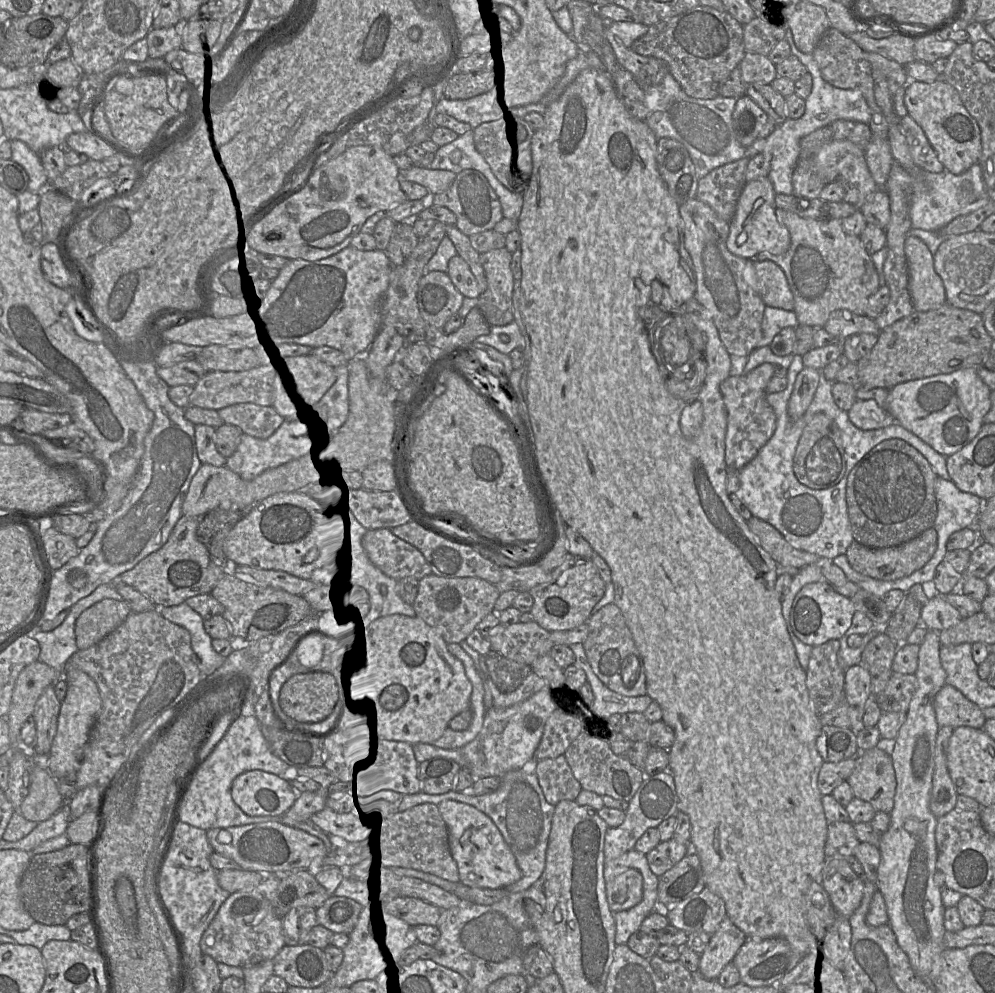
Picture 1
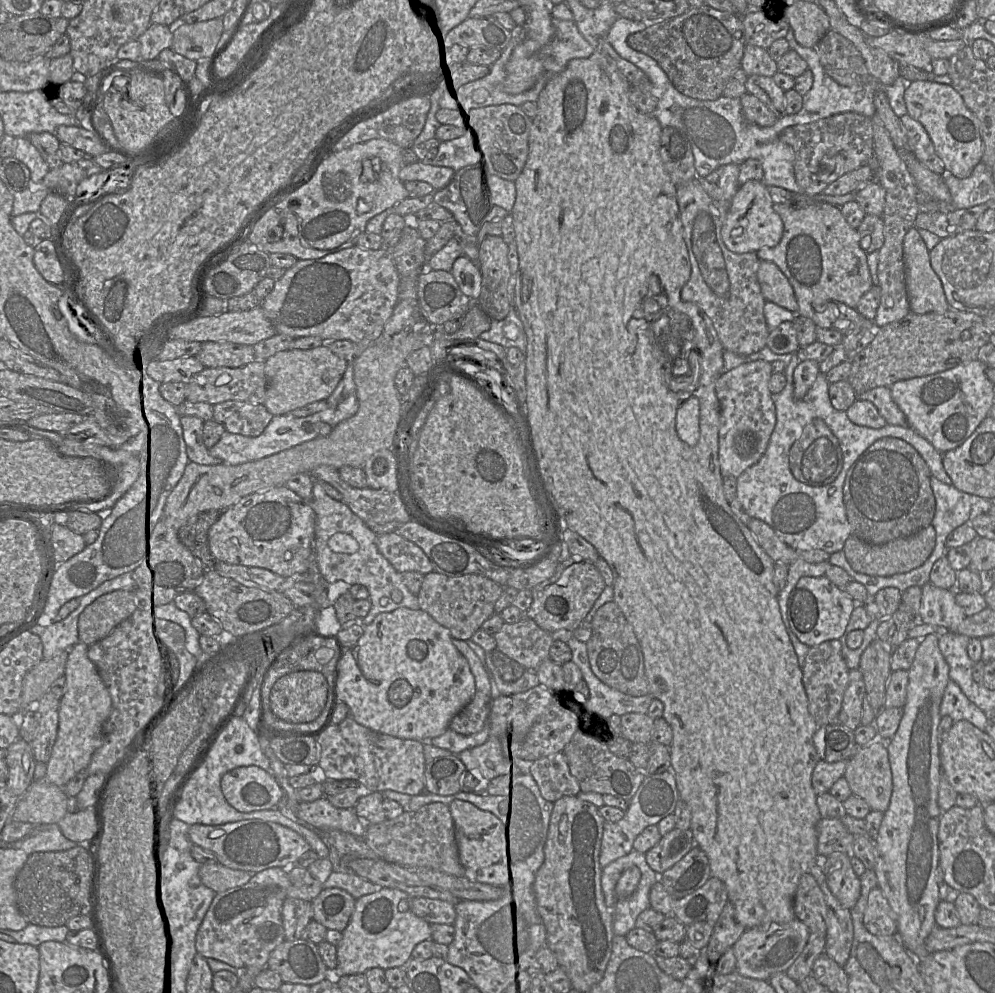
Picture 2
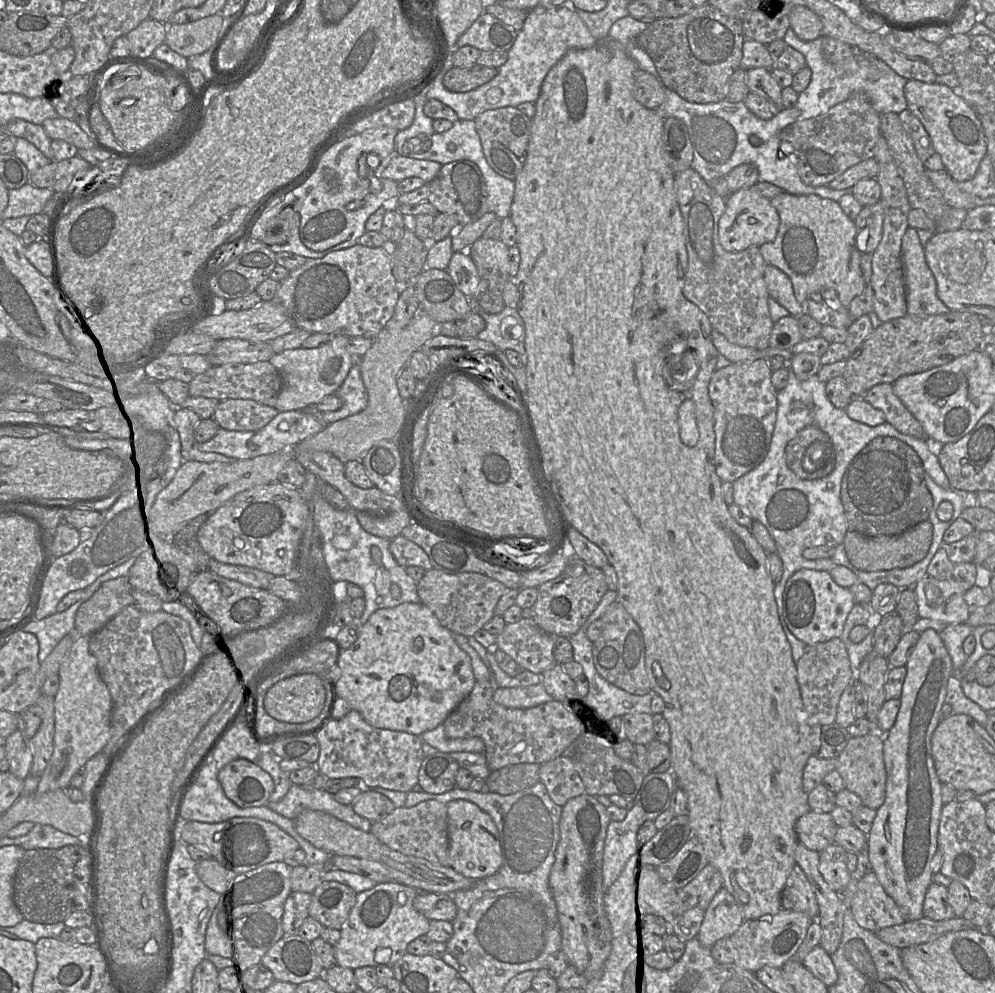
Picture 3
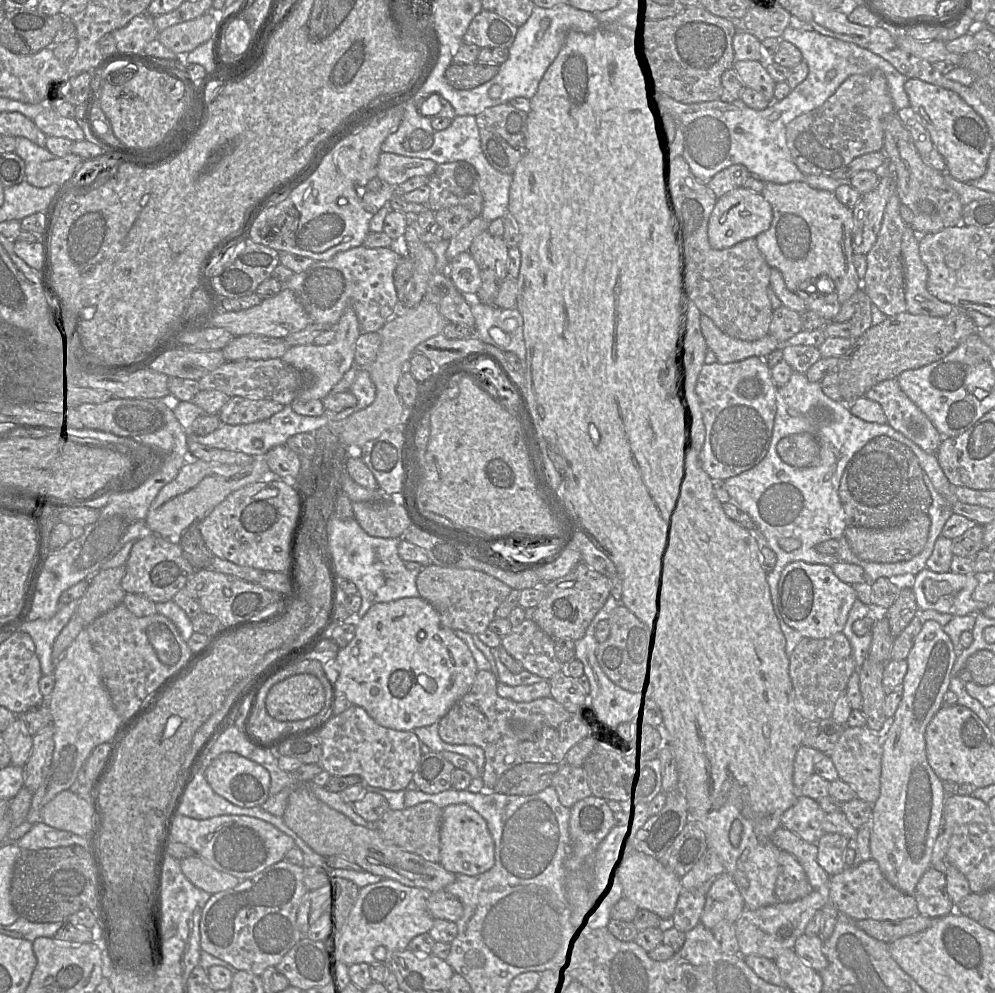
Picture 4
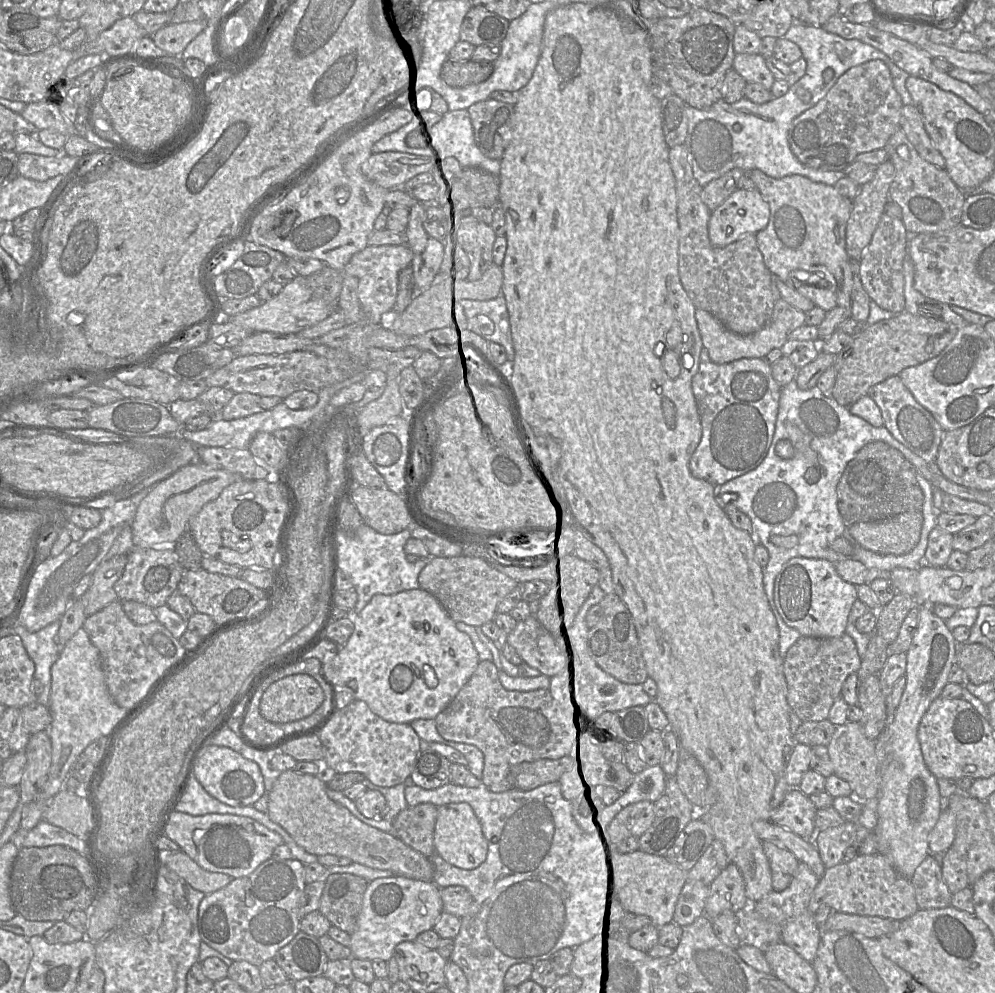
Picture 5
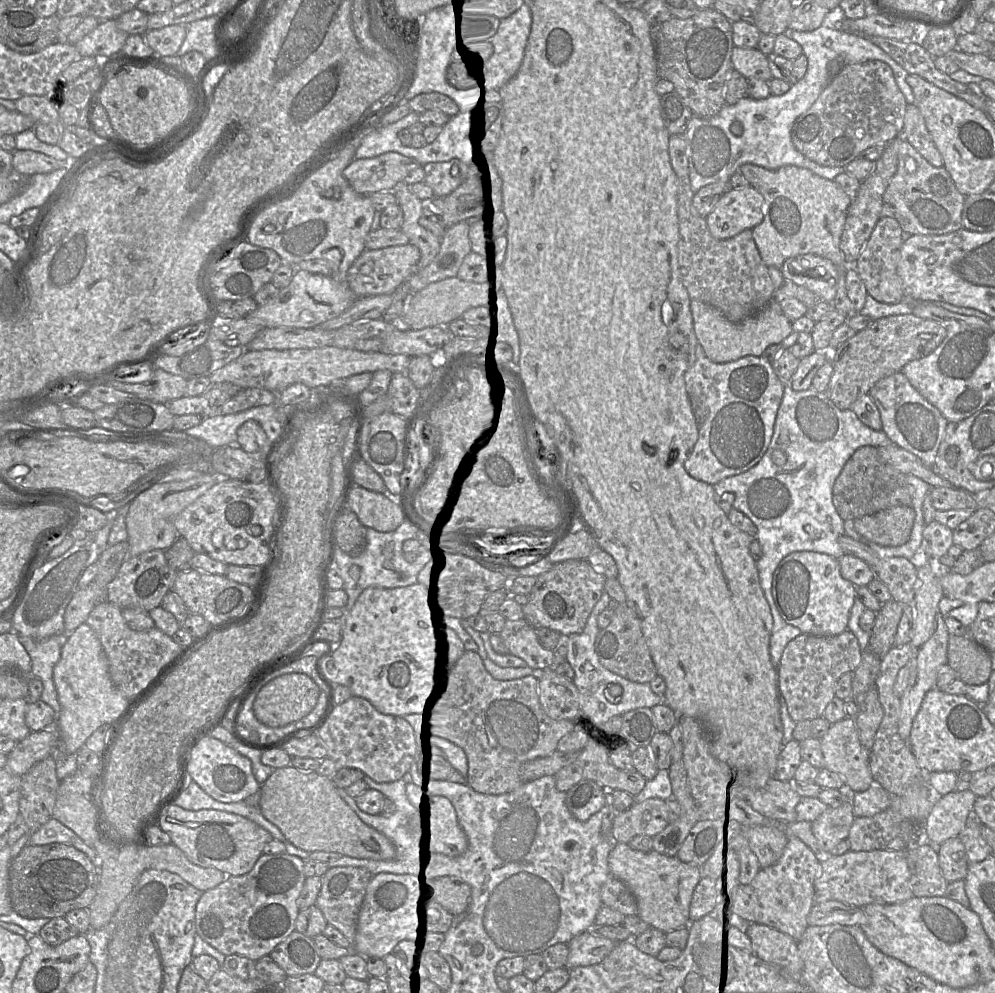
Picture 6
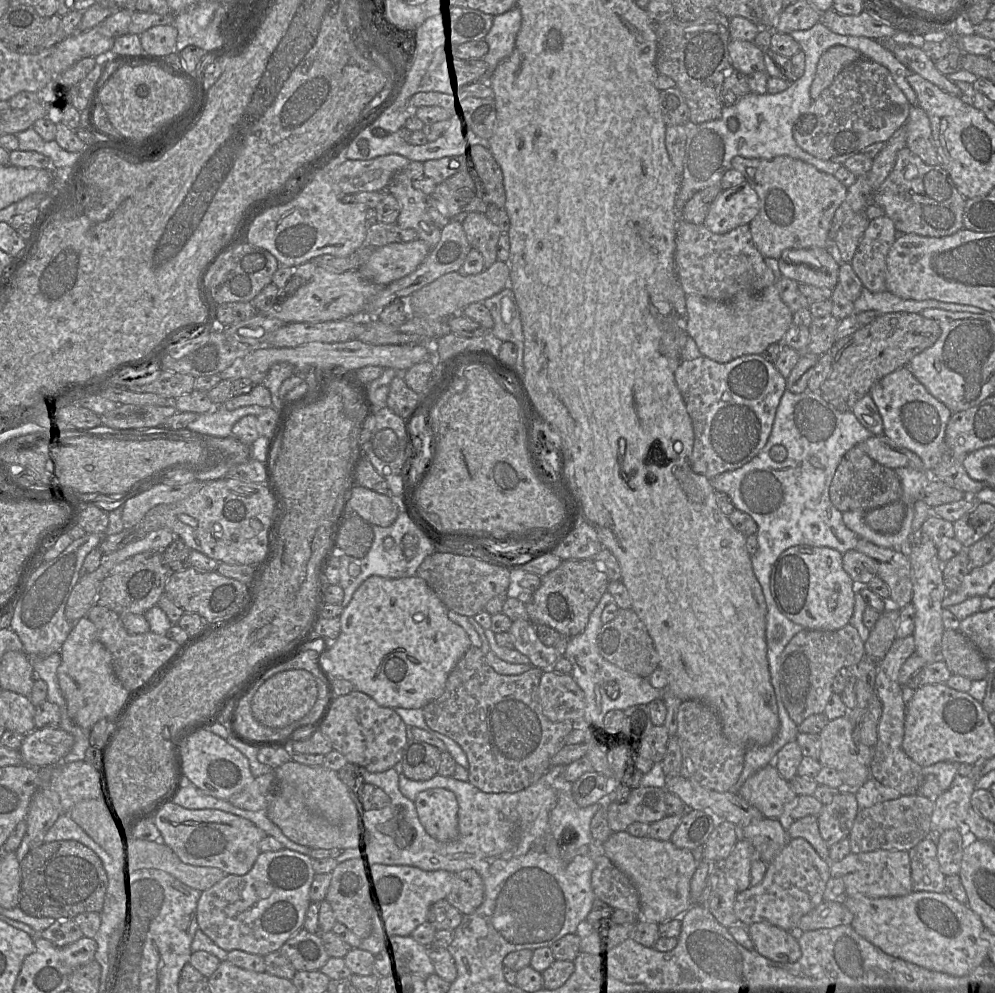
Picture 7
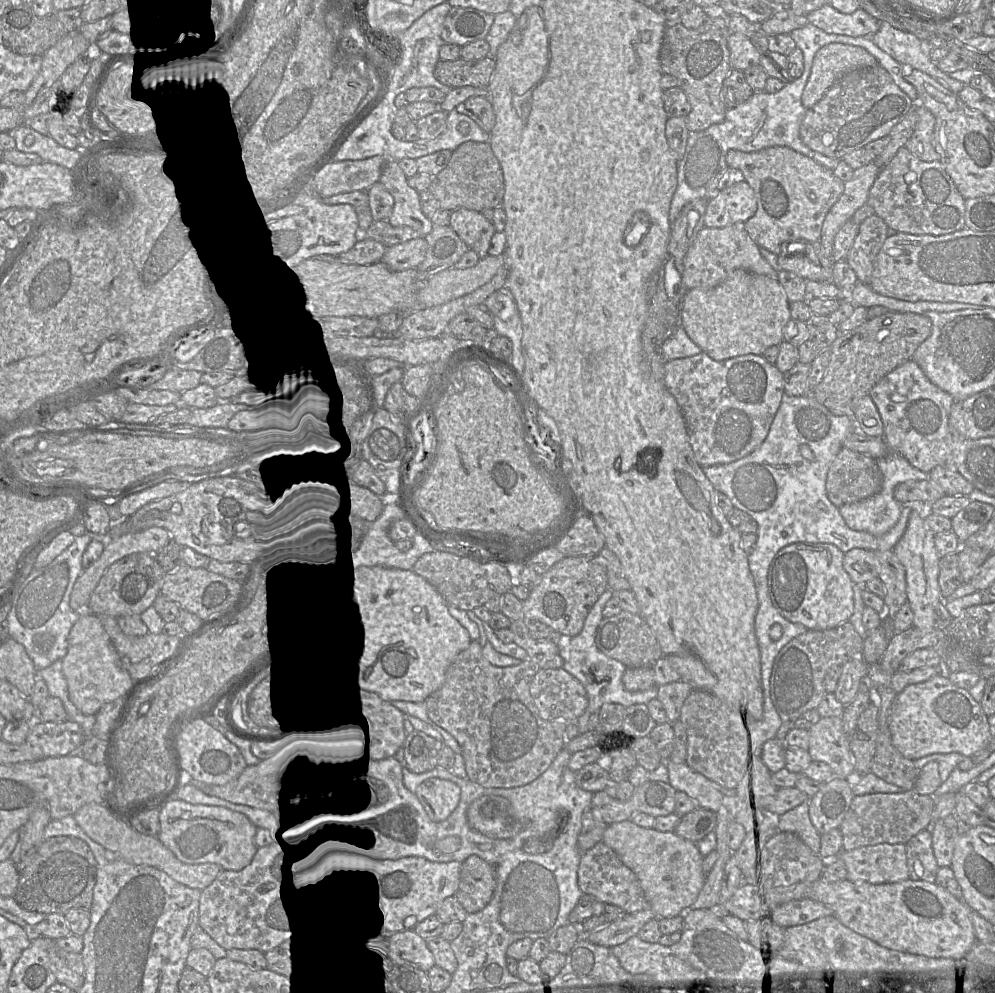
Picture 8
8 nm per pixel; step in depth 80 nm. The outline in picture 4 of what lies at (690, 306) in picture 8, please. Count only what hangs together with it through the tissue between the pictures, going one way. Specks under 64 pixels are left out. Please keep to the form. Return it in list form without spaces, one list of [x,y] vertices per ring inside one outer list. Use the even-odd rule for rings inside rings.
[[[703,316],[701,325],[709,349],[716,356],[717,362],[722,364],[742,361],[752,356],[765,358],[781,346],[770,334],[754,341],[733,338],[720,330],[712,320]]]

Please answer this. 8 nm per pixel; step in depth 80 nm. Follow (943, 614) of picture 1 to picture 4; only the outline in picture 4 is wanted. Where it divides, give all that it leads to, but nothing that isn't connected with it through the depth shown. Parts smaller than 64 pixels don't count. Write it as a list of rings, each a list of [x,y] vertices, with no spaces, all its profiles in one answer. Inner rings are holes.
[[[927,567],[910,581],[918,612],[935,610],[953,616],[977,614],[978,607],[973,600],[973,592],[979,580],[976,574],[933,572]]]

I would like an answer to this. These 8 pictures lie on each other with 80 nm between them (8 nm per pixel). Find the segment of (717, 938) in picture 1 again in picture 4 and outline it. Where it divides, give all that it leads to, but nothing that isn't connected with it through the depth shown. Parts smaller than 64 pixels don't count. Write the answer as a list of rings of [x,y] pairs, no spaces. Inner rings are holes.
[[[724,872],[706,894],[700,922],[712,930],[721,921],[735,923],[744,909],[745,902],[734,879],[728,872]]]

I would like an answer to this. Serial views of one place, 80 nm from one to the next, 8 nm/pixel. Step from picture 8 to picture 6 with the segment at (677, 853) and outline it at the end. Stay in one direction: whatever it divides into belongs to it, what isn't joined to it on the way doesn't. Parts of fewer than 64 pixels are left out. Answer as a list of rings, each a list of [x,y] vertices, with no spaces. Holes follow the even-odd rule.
[[[628,843],[614,845],[608,856],[608,865],[611,874],[621,880],[634,895],[638,916],[652,928],[666,934],[690,923],[690,904],[695,887],[702,878],[701,867],[654,850],[634,850]]]

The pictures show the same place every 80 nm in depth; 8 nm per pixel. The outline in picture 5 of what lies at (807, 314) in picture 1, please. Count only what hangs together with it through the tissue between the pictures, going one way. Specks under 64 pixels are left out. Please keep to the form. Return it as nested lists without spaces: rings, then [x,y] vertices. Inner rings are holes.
[[[759,169],[745,173],[769,204],[769,223],[755,235],[765,266],[771,274],[794,287],[792,276],[795,280],[813,280],[809,275],[797,272],[807,270],[818,276],[814,279],[820,279],[823,273],[830,272],[836,279],[837,306],[851,307],[853,272],[851,259],[846,252],[846,227],[853,207],[852,200],[839,194],[834,186],[813,182],[801,175],[775,179]]]

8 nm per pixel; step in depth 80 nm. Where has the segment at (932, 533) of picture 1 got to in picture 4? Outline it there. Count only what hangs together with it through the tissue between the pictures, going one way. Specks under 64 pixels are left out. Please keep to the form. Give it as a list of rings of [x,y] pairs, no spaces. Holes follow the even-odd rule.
[[[921,515],[889,529],[846,527],[844,536],[851,551],[861,560],[877,563],[896,563],[908,561],[923,550],[928,540],[930,526],[929,516]]]

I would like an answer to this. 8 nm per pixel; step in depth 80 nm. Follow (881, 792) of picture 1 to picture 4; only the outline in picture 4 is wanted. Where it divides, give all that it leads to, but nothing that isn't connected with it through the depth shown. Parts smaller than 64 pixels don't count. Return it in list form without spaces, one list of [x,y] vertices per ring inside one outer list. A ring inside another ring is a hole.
[[[868,727],[844,728],[842,735],[830,752],[830,758],[838,772],[839,779],[849,784],[857,793],[857,798],[871,805],[875,804],[880,795],[882,733]]]

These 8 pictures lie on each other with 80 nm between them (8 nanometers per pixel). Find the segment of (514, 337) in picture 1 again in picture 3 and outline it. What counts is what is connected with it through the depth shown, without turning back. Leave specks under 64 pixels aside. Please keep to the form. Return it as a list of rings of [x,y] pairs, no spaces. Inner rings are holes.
[[[474,298],[469,299],[471,312],[479,314],[485,321],[485,328],[478,334],[478,338],[483,341],[492,342],[499,350],[515,350],[520,355],[523,367],[526,366],[527,355],[525,349],[525,332],[523,331],[523,320],[517,309],[505,307],[498,314],[488,314],[484,312]],[[514,317],[521,325],[522,334],[519,338],[514,338],[515,334],[508,334],[506,331],[504,318]]]

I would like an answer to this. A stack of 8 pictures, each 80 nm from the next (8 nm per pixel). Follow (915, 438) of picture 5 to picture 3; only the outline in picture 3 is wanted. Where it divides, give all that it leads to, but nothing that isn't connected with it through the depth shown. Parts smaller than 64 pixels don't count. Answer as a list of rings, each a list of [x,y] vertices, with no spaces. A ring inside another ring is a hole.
[[[880,383],[870,388],[862,397],[886,416],[886,422],[899,432],[918,439],[926,439],[922,424],[905,407],[893,391],[891,383]]]

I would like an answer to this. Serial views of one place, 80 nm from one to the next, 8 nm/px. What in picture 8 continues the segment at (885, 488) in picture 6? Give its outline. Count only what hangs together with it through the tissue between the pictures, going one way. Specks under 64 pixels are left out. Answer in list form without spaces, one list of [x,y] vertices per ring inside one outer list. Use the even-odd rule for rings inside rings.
[[[842,447],[827,474],[826,491],[838,508],[870,498],[883,486],[883,474],[877,460]]]

